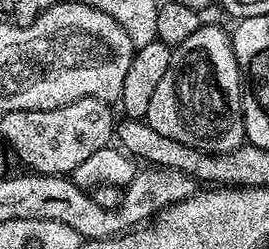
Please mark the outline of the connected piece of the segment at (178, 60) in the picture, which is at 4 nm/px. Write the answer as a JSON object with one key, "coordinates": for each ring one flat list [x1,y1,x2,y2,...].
{"coordinates":[[205,22,199,30,195,30,195,34,191,34,191,38,187,38,187,42,173,48,171,66,167,66,167,74,163,74,159,81,145,120,159,130,159,134,175,138,175,142,195,146,200,152,230,152,246,143,242,103,243,73,233,49,233,37,219,25]]}

